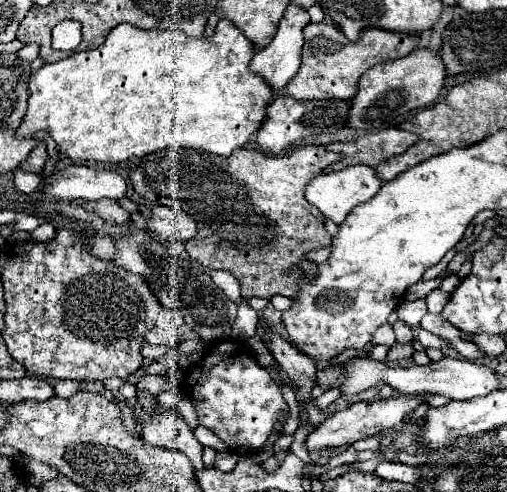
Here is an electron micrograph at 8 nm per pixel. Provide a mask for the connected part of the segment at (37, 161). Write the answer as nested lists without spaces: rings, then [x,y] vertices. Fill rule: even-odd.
[[[39,142],[39,144],[31,150],[29,158],[21,164],[21,168],[23,168],[25,172],[41,172],[43,166],[45,166],[45,162],[47,162],[47,146],[45,146],[45,142]]]

